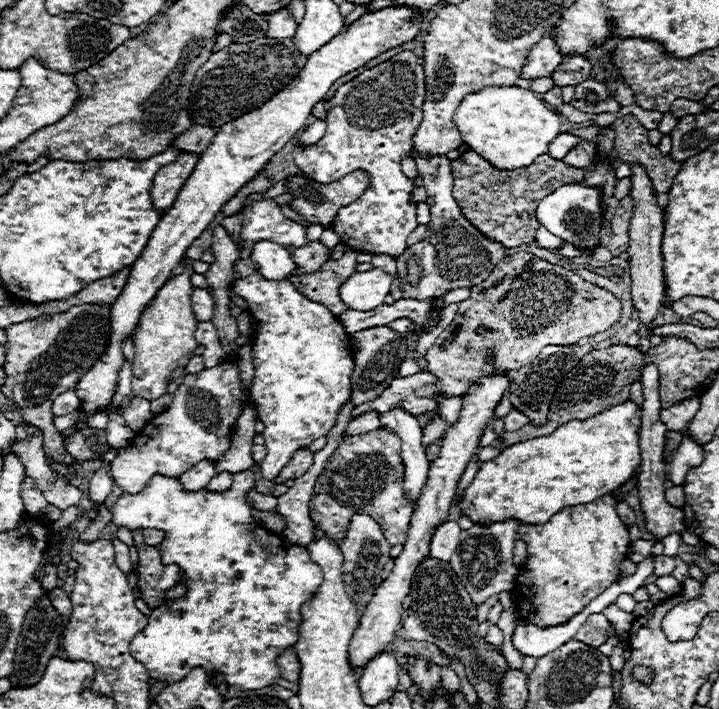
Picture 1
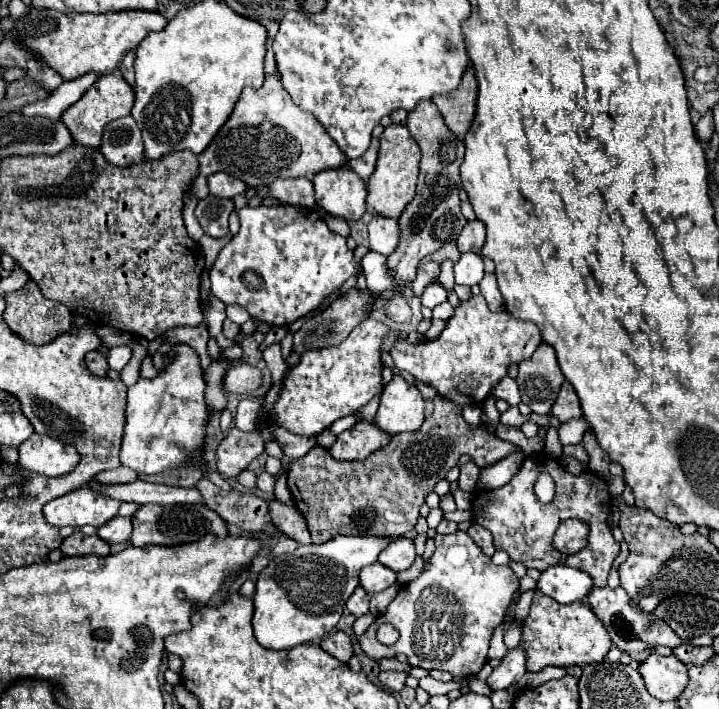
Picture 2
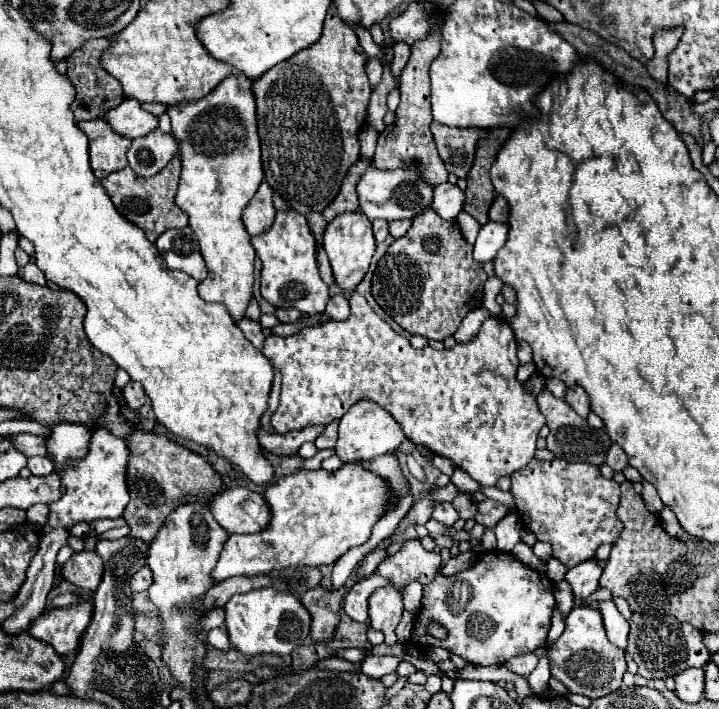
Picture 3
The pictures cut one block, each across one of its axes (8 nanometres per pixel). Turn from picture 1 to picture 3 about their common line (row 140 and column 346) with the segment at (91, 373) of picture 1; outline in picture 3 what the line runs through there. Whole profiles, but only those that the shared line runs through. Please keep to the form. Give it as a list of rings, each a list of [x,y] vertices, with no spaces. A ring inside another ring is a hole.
[[[358,210],[338,214],[324,230],[324,250],[328,252],[336,284],[344,290],[354,290],[356,284],[364,278],[370,266],[374,248],[376,248],[376,240],[372,234],[372,222],[366,216],[358,214]]]

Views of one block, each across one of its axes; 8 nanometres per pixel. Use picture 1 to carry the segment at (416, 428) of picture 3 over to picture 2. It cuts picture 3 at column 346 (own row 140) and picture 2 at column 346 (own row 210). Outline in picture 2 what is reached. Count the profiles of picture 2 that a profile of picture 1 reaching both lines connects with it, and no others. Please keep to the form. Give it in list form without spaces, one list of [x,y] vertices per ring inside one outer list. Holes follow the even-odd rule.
[[[374,318],[362,320],[348,340],[330,348],[308,350],[302,354],[300,364],[290,368],[284,378],[280,400],[276,402],[278,422],[300,436],[318,436],[342,416],[358,412],[372,396],[382,392],[382,360],[380,346],[388,326]]]

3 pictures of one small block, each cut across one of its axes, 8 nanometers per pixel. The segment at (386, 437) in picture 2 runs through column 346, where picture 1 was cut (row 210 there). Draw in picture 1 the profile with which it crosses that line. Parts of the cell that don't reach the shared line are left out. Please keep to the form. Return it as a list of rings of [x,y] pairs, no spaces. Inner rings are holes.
[[[446,156],[434,158],[434,160],[424,160],[416,158],[418,172],[422,176],[422,186],[428,192],[428,204],[430,204],[430,214],[432,220],[428,222],[430,230],[426,238],[410,248],[442,248],[442,250],[406,250],[404,252],[404,262],[408,262],[412,256],[418,258],[420,266],[420,282],[418,284],[408,284],[406,280],[406,266],[400,266],[400,286],[402,286],[402,296],[404,298],[416,298],[416,300],[426,300],[434,296],[442,296],[444,292],[450,292],[452,288],[464,288],[464,286],[476,286],[482,280],[490,276],[490,272],[496,268],[496,264],[508,254],[508,250],[502,244],[490,242],[482,232],[478,232],[460,212],[456,200],[452,198],[452,168],[450,160]],[[450,248],[460,248],[460,250],[450,250]]]

